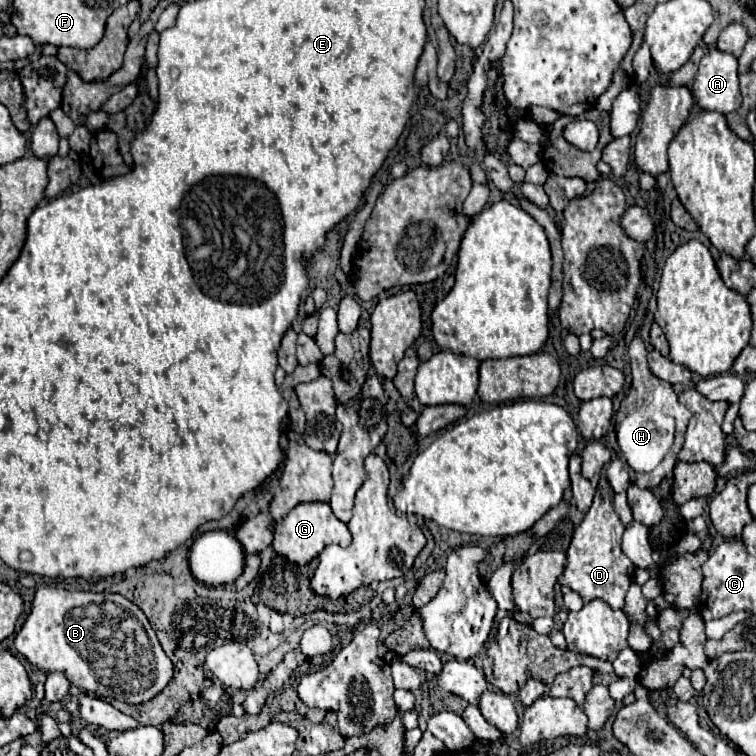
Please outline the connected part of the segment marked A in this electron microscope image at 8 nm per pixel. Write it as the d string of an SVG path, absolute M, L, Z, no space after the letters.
M710 48L700 66L692 84L692 94L700 108L734 112L742 104L740 86L738 86L738 60L730 52Z

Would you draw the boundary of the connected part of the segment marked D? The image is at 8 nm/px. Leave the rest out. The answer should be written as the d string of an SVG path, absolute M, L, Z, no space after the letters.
M600 476L598 486L596 486L594 504L588 510L588 514L584 516L582 524L574 530L570 548L566 552L566 556L568 556L566 570L559 578L559 582L562 585L570 586L574 592L578 592L584 602L602 598L614 610L618 610L618 608L624 608L626 590L634 576L634 564L620 550L620 536L624 532L624 524L620 522L618 514L614 512L610 492L612 492L612 488L610 488L608 480L604 476Z

